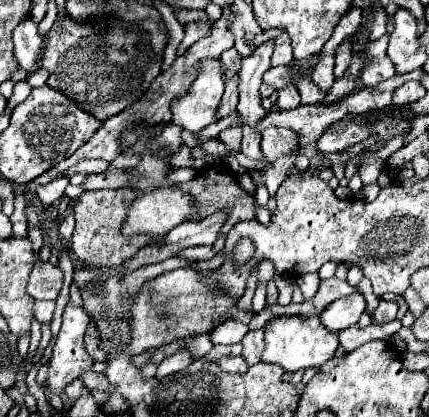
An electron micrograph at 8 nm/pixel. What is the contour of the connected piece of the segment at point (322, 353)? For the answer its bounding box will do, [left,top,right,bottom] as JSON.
[261,316,339,372]

